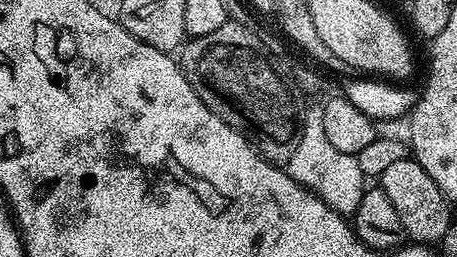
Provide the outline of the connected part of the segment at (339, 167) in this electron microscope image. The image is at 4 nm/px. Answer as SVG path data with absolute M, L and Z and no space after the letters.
M314 107L304 113L304 123L300 127L300 142L298 147L294 147L294 155L286 162L286 168L299 185L304 185L312 192L317 193L327 205L334 211L345 215L355 214L358 203L362 203L362 195L366 188L366 178L362 167L358 167L356 154L338 151L330 139L326 139L326 131L322 131L322 108Z

